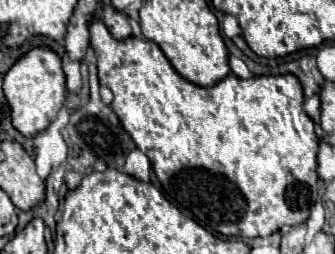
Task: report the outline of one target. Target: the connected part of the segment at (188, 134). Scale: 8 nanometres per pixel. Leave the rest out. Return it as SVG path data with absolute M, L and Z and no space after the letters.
M93 16L91 22L89 22L89 42L91 42L91 46L93 46L95 54L97 54L99 82L103 86L111 88L111 92L113 92L113 102L111 102L113 112L117 114L117 118L121 120L121 126L129 132L129 136L137 144L137 148L149 156L153 172L155 172L157 180L161 182L163 192L169 198L169 202L173 206L177 206L185 216L193 218L201 226L207 226L207 228L215 230L215 232L219 232L223 236L241 236L241 238L271 236L283 224L297 226L297 224L303 224L307 220L309 210L315 204L315 196L317 196L317 172L315 172L315 168L317 168L319 140L317 140L317 136L313 132L313 120L303 112L303 88L301 88L301 82L297 80L297 76L293 76L293 74L253 76L249 80L241 80L235 74L229 74L221 82L217 82L215 86L203 88L203 86L197 86L197 84L191 84L189 80L185 80L171 66L171 62L167 60L167 56L163 54L163 50L155 42L145 40L145 38L137 38L137 36L129 36L125 40L115 40L99 16Z

